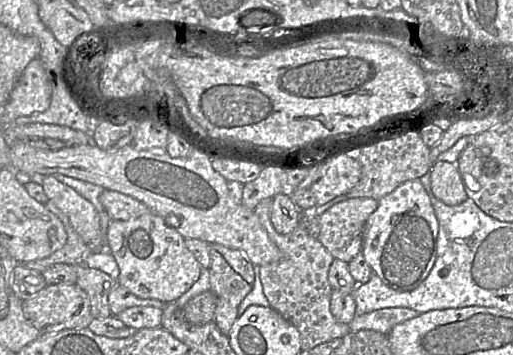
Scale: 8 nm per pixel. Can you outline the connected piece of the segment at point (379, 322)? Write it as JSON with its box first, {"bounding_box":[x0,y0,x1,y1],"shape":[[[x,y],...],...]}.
{"bounding_box":[349,308,418,334],"shape":[[[384,308],[363,315],[355,315],[349,328],[350,332],[373,330],[388,334],[396,325],[418,315],[417,311],[408,308]]]}

